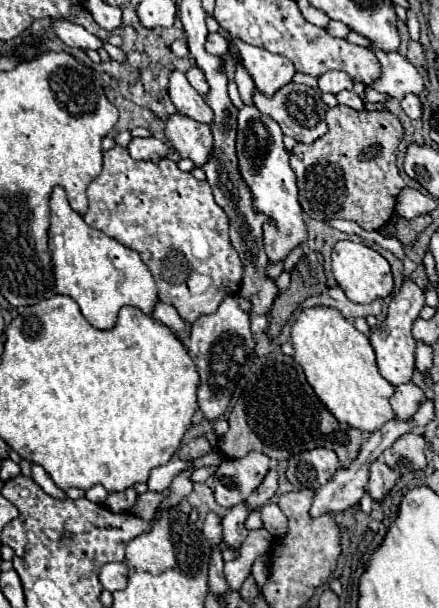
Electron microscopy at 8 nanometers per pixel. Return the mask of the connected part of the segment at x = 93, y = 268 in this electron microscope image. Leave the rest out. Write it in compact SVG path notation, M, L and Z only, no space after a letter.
M55 188L49 200L51 206L51 228L49 228L49 250L53 256L53 270L57 280L57 292L71 296L87 322L99 330L109 330L117 322L117 314L123 306L139 308L143 314L155 310L157 286L149 268L141 258L125 248L121 242L105 236L101 230L87 226L65 196L63 188Z

